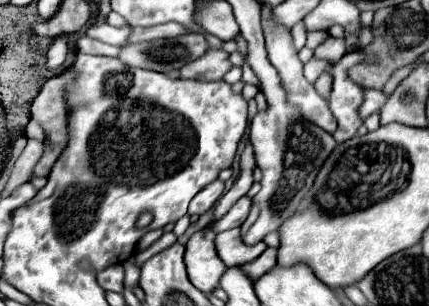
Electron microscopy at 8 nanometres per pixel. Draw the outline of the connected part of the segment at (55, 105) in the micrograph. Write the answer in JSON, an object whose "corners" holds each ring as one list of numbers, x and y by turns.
{"corners":[[67,69,59,77,49,79,39,95,31,103,31,117,37,119,45,129,45,155,33,169,33,177,47,177,53,163,59,159,61,151,67,147,69,141,69,111,67,111,67,97,65,87,73,81,75,73]]}

